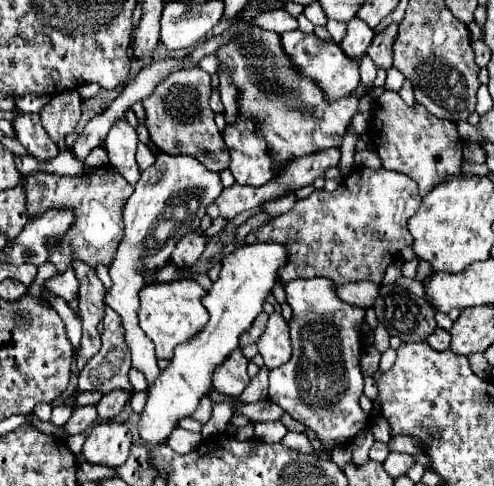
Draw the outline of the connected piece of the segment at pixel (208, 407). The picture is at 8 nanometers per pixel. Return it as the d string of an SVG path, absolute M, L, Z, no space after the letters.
M202 397L200 403L198 403L198 407L196 407L196 411L194 411L190 417L196 419L196 421L200 421L202 425L208 423L208 419L212 417L212 405L214 405L214 403L212 403L208 397Z

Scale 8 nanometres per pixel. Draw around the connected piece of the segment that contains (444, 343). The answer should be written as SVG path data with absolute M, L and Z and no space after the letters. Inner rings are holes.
M438 327L432 335L426 337L426 343L428 343L432 349L436 349L436 351L446 351L448 345L450 345L450 333Z

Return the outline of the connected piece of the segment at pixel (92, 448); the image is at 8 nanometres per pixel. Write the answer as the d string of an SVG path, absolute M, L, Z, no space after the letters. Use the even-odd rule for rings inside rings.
M98 423L90 429L82 455L88 463L118 467L128 459L132 435L124 423Z

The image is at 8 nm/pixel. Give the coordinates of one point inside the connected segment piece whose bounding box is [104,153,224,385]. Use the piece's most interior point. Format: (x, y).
(170, 199)

